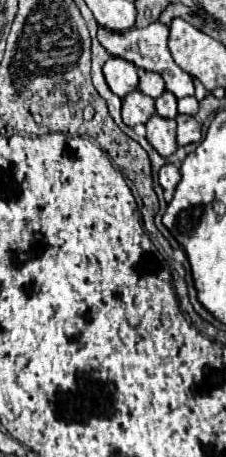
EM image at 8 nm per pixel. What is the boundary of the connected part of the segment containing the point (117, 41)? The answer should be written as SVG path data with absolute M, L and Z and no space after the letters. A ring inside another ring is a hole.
M151 23L151 25L145 27L145 29L133 29L133 31L125 33L125 35L113 35L113 33L105 31L103 27L99 27L99 31L101 31L101 43L105 43L105 49L107 49L111 55L121 57L121 59L127 59L127 61L135 63L137 67L141 67L141 69L145 69L145 71L157 71L159 75L163 75L165 89L171 91L177 99L195 93L191 75L185 73L185 71L173 61L169 49L167 49L169 29L167 29L163 23Z

